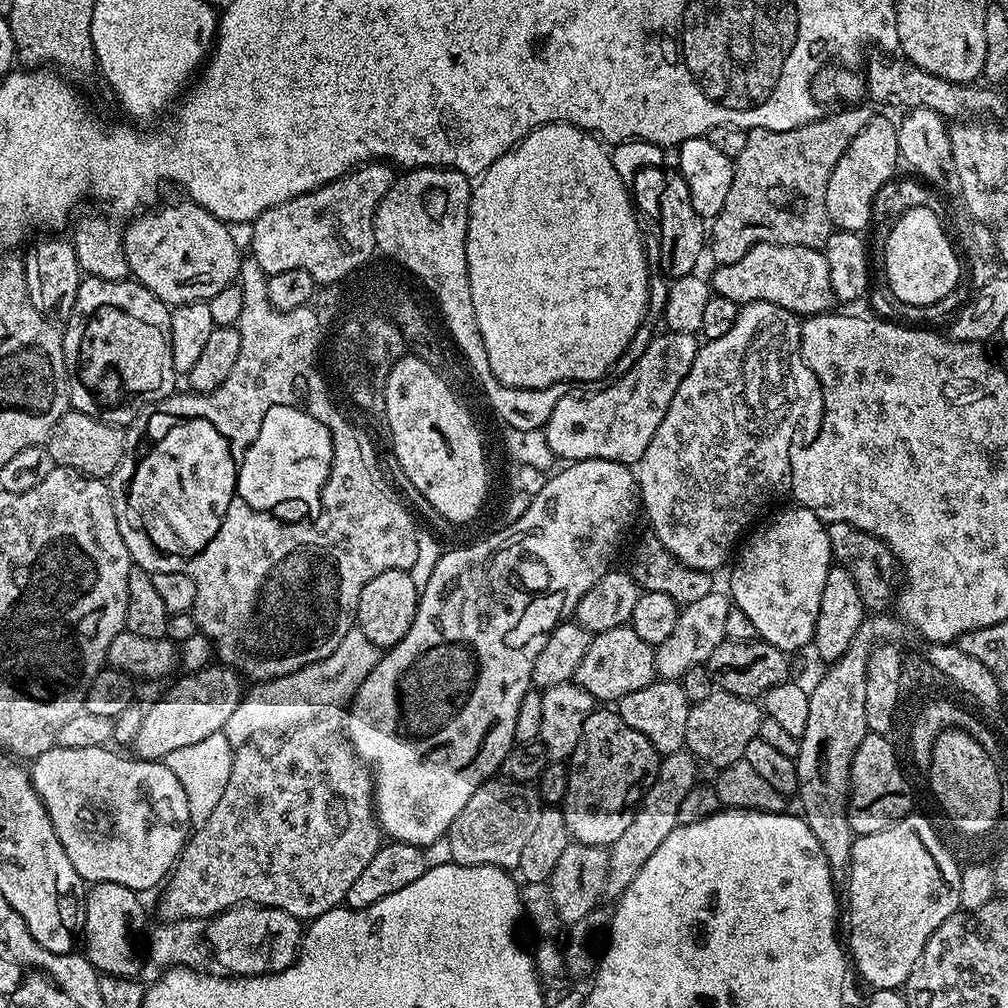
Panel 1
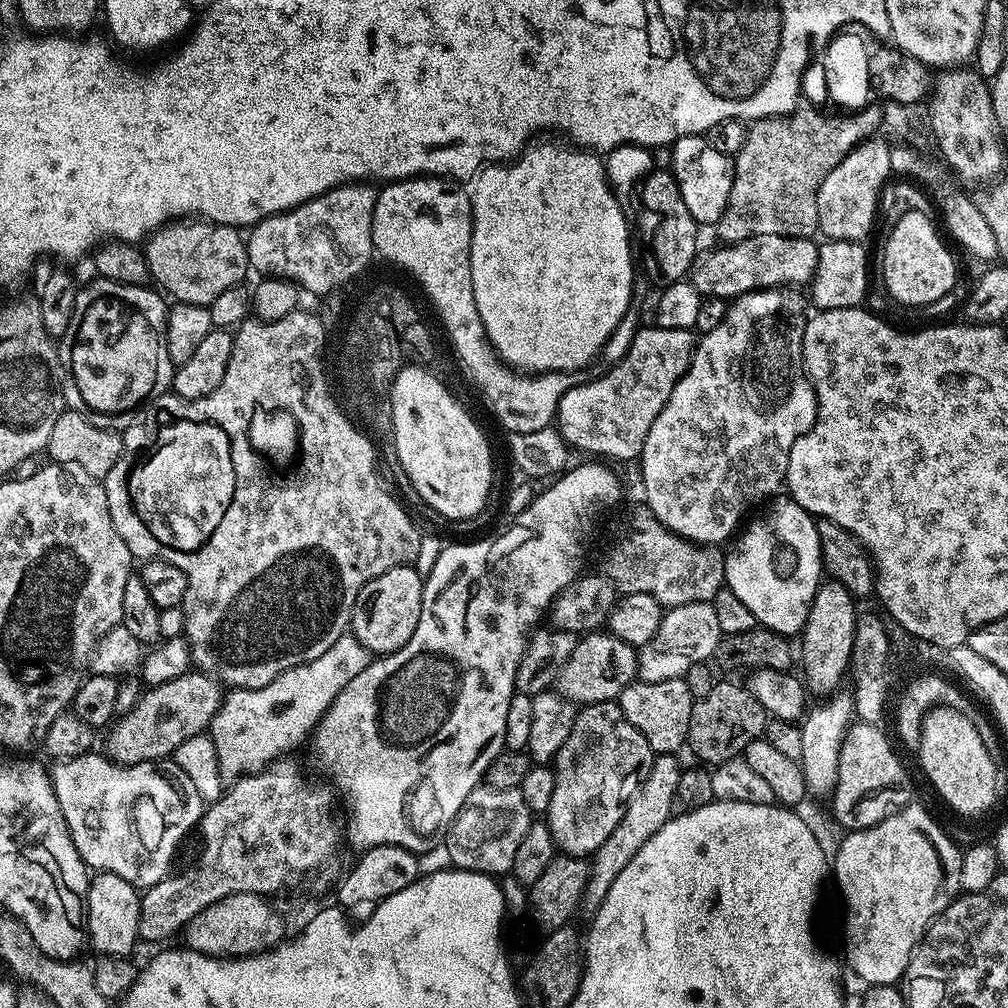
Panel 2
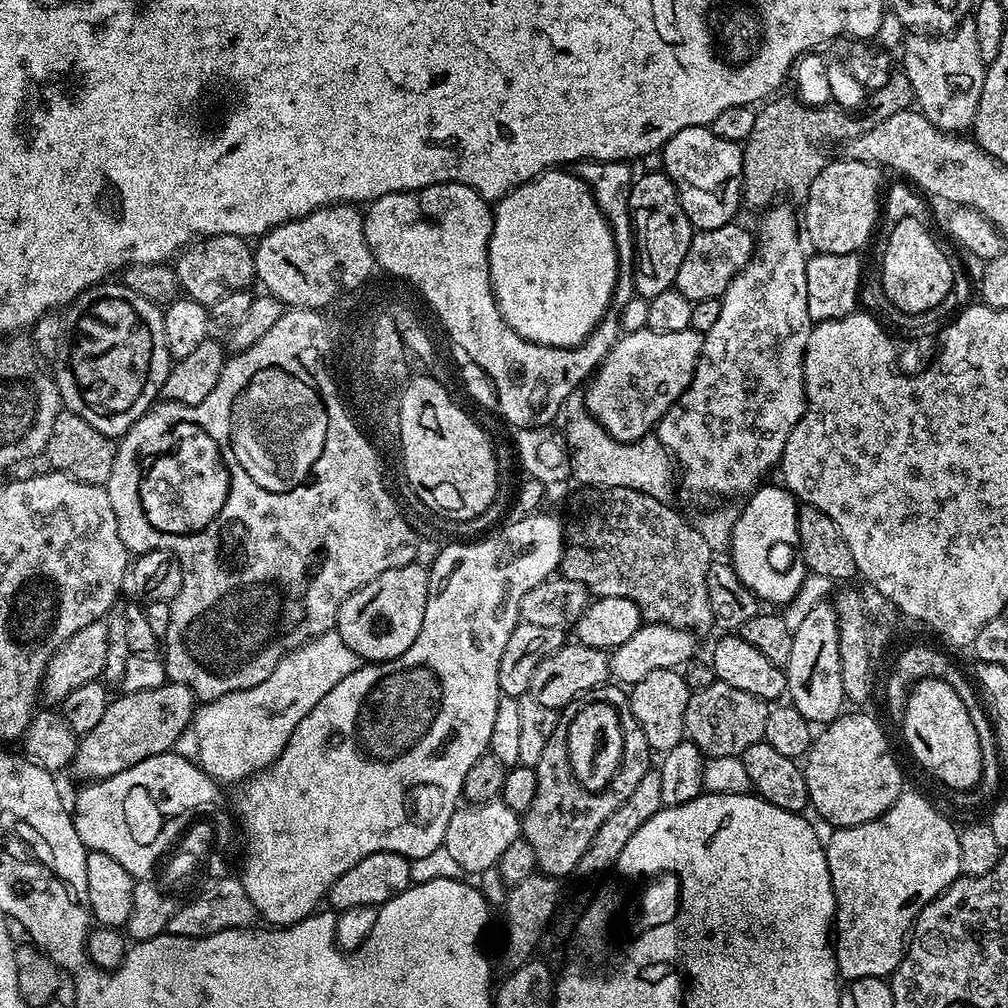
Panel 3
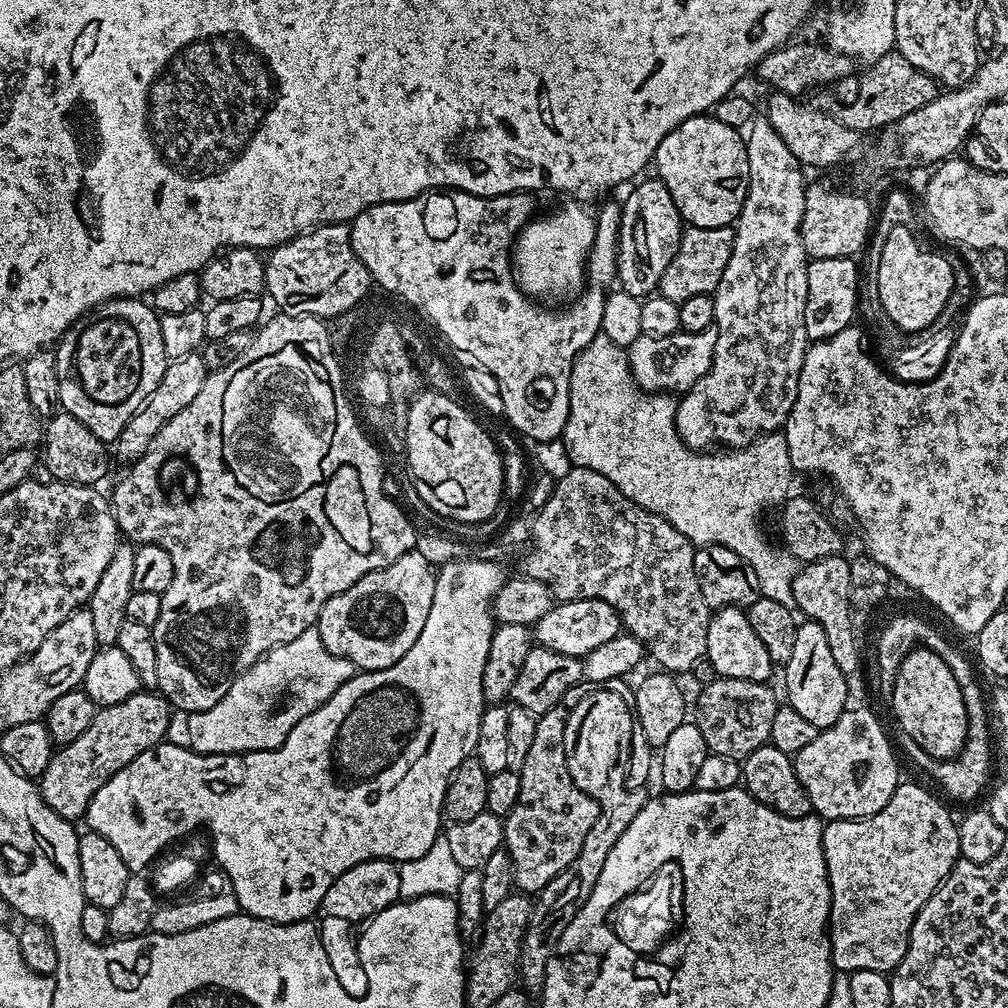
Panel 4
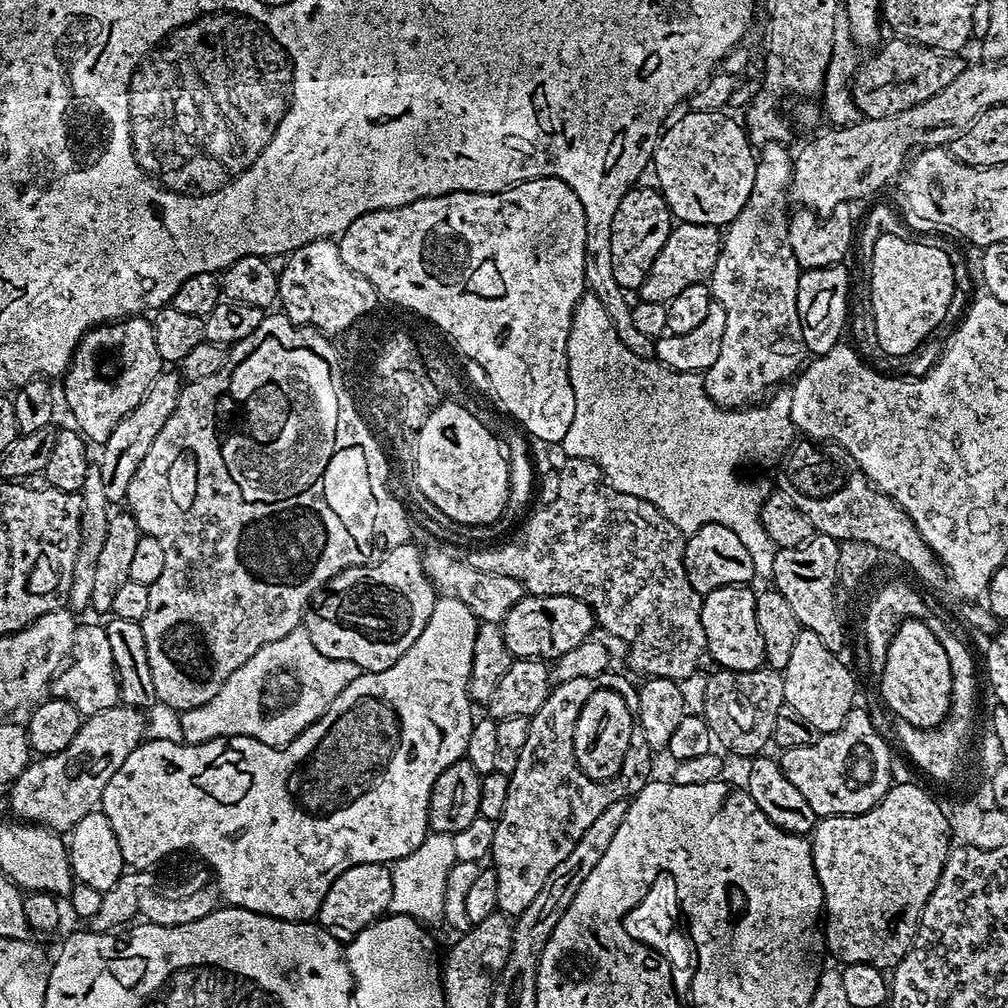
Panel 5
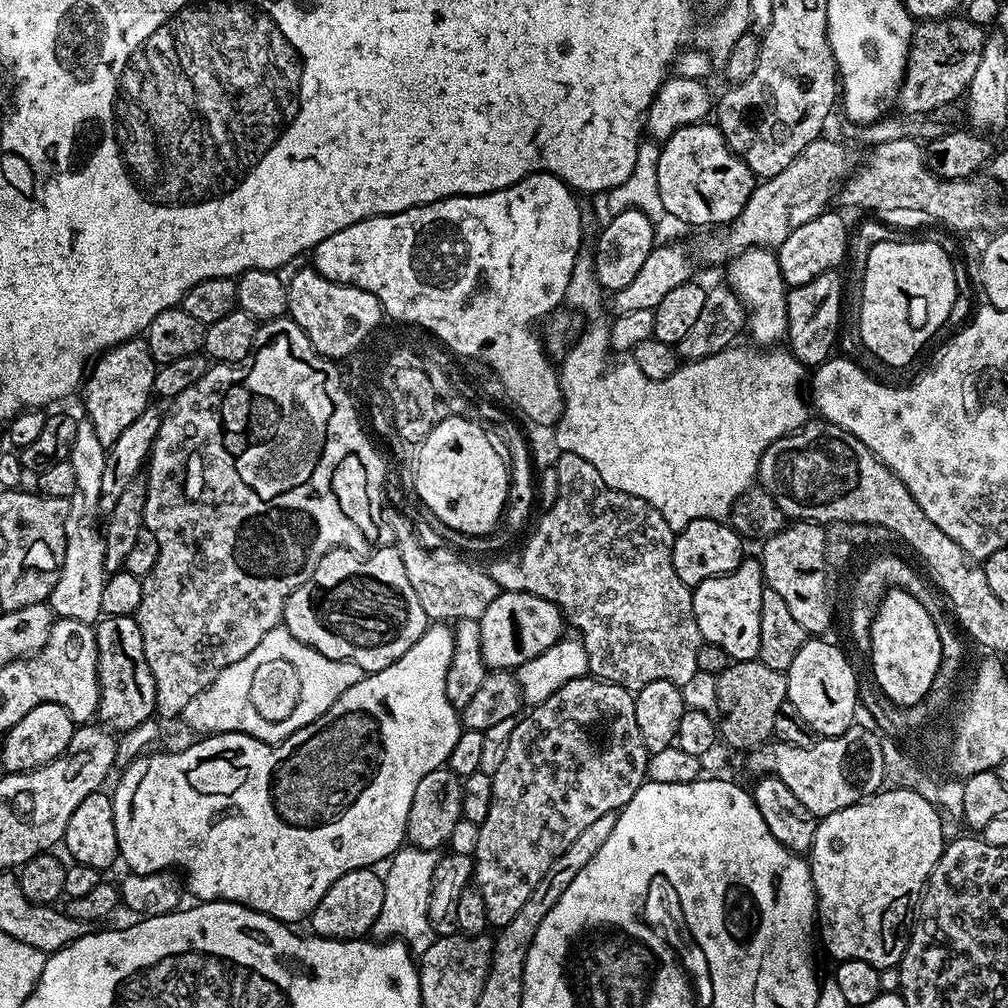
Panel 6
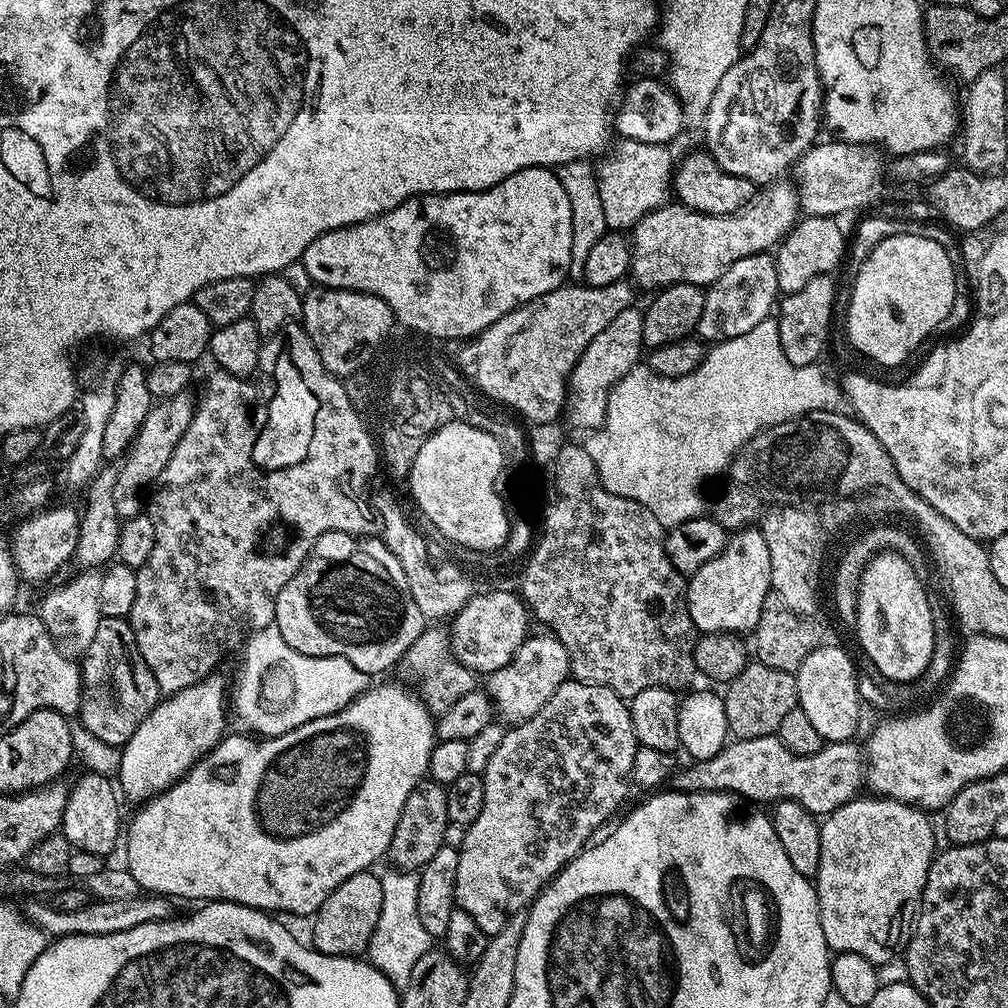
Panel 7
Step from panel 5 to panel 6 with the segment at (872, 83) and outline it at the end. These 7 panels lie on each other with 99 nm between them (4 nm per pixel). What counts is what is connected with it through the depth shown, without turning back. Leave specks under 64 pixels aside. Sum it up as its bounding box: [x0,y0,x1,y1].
[897,17,985,114]

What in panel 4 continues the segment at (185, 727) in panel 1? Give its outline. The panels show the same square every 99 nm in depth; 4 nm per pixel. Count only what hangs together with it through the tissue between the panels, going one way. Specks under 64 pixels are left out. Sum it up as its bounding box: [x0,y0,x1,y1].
[38,690,173,821]

